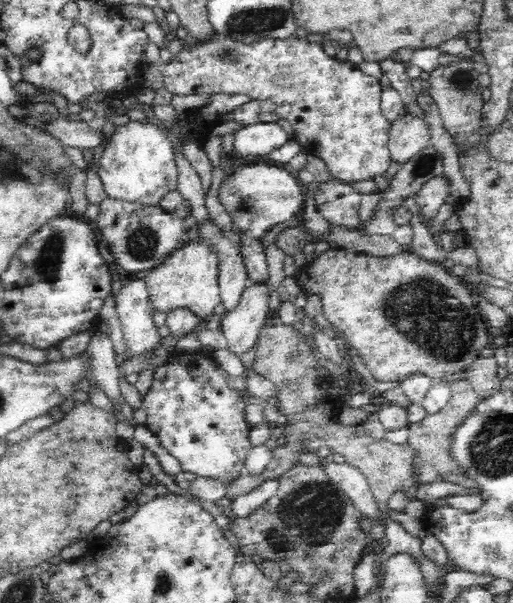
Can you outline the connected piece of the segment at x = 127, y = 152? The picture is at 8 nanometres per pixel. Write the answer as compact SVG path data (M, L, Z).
M238 93L210 95L204 105L179 113L171 124L164 124L154 115L146 121L121 119L105 141L104 153L100 157L98 175L106 195L142 205L158 204L164 195L177 189L176 153L183 151L182 141L195 141L204 148L207 134L216 123L248 101L251 101L250 97Z

